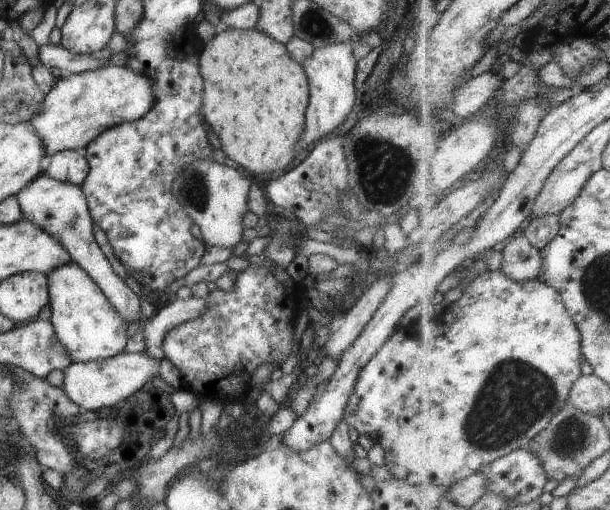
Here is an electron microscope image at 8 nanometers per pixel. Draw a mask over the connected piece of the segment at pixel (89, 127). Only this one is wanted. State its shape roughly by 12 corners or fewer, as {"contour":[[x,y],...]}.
{"contour":[[125,66],[55,79],[28,127],[44,157],[146,115],[153,80]]}

